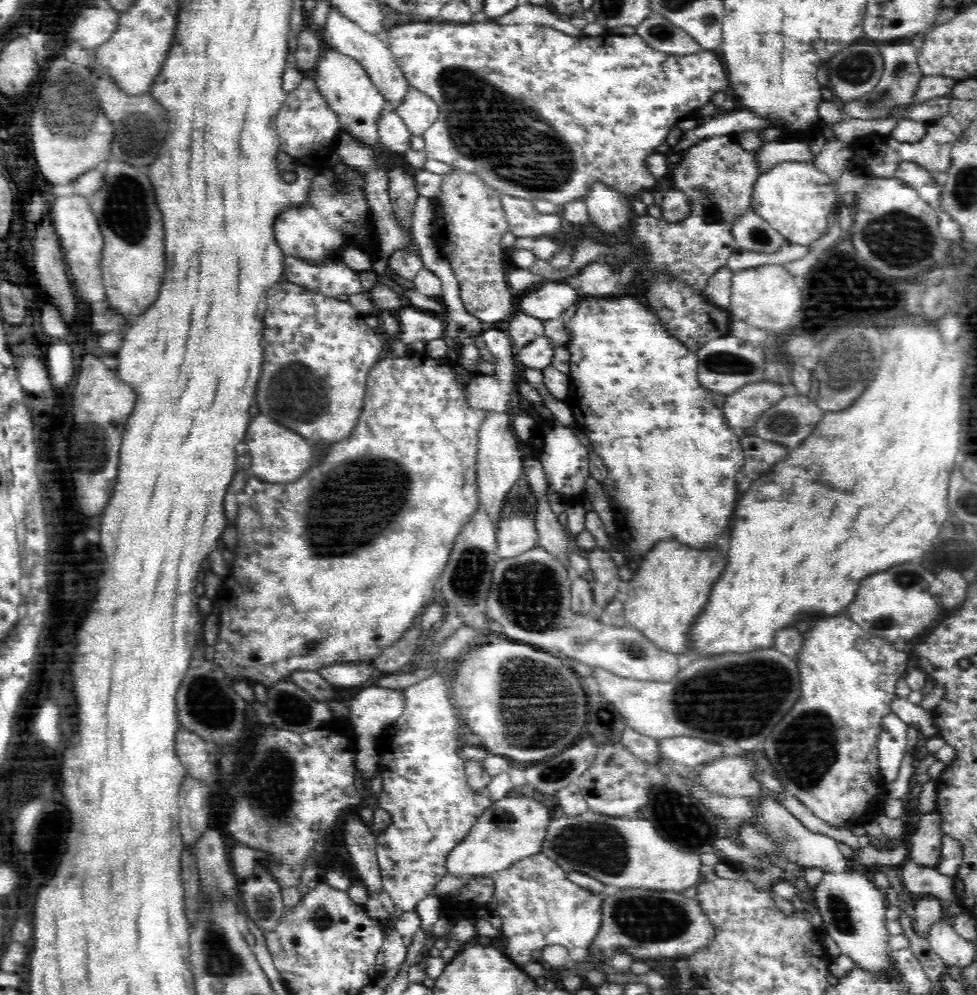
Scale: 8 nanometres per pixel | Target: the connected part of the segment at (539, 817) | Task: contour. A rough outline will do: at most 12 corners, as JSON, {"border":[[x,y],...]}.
{"border":[[532,796],[492,801],[448,855],[485,876],[540,853],[552,820]]}

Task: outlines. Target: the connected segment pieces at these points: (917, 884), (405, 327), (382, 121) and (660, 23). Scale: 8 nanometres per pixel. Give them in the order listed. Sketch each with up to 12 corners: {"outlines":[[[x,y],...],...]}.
{"outlines":[[[906,861],[899,868],[912,896],[955,901],[954,877]],[[410,306],[397,316],[407,349],[444,339],[437,315]],[[382,109],[375,125],[384,148],[410,149],[412,133],[394,109]],[[651,13],[637,34],[672,54],[698,52],[700,42],[664,16]]]}

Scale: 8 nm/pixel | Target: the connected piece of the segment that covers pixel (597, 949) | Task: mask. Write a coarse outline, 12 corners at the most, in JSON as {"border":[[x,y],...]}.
{"border":[[628,887],[603,900],[582,960],[690,956],[710,940],[694,898]]}

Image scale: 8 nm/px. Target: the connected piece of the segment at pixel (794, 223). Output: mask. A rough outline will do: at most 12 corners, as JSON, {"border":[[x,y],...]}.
{"border":[[812,164],[759,176],[751,204],[787,242],[806,246],[836,200]]}

